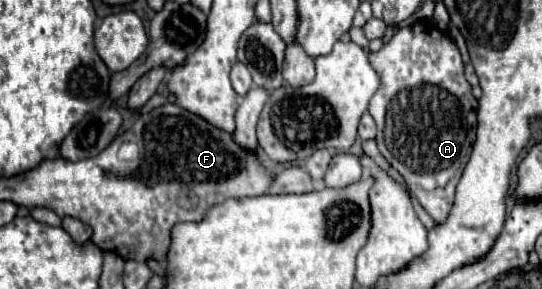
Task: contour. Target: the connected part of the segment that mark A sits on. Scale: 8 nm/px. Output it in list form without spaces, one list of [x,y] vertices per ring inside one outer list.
[[[416,22],[400,28],[382,50],[370,54],[370,64],[380,72],[382,86],[370,98],[370,114],[378,126],[378,150],[406,178],[410,190],[422,208],[440,224],[446,222],[456,198],[456,184],[462,178],[464,166],[476,142],[476,110],[478,100],[472,96],[472,86],[464,78],[464,64],[458,46],[432,24]]]

